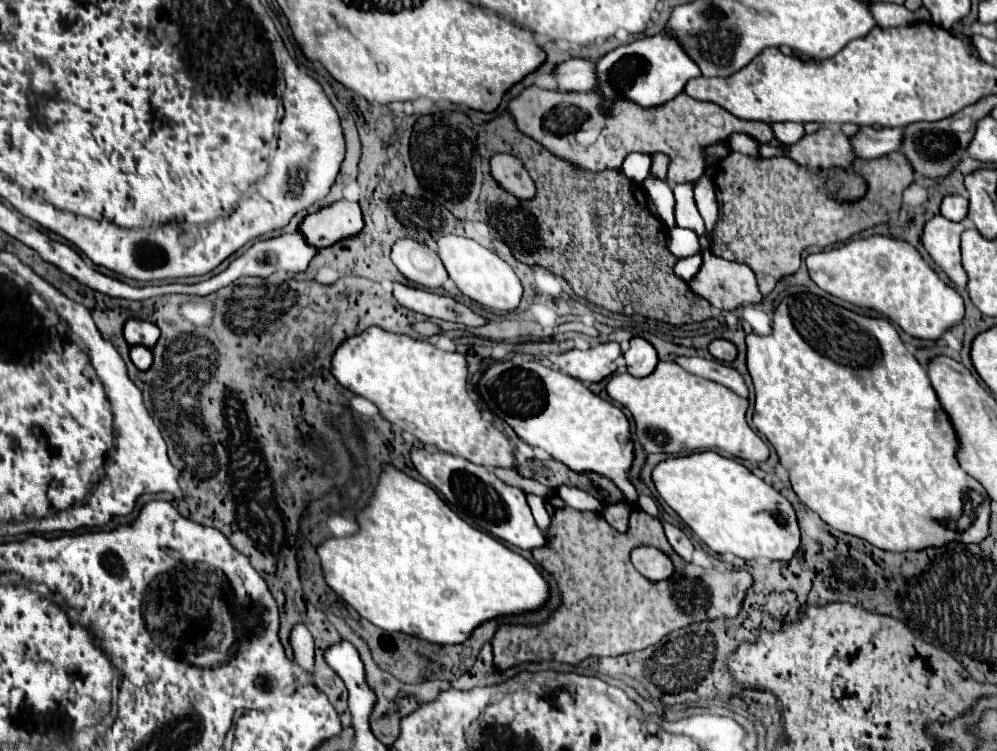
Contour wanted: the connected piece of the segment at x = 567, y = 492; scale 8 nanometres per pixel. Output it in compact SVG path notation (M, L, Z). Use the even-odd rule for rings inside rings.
M563 487L563 489L557 489L557 495L567 503L571 505L573 509L579 509L579 511L595 511L599 513L603 507L599 505L599 501L595 501L595 497L591 497L589 493L583 493L581 489L571 489L571 487Z

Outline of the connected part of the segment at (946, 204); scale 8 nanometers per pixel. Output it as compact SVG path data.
M947 195L941 203L941 215L951 221L963 221L967 217L969 201L961 195Z

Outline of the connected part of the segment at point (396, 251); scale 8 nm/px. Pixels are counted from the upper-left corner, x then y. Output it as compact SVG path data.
M411 239L397 241L391 251L391 261L409 281L415 281L423 287L441 287L449 279L443 261L425 243Z

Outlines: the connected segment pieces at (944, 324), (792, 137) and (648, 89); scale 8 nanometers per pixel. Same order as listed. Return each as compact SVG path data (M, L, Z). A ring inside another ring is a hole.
M881 235L853 239L839 249L809 255L805 263L817 287L847 303L885 315L915 339L935 341L963 319L961 295L945 285L919 251L905 241Z
M773 123L771 129L773 129L775 139L781 141L783 145L787 145L787 143L793 145L795 141L799 141L799 137L805 135L801 123Z
M663 31L653 37L645 37L645 39L613 49L603 59L599 59L597 75L599 79L597 79L595 89L599 89L607 101L615 101L623 97L623 99L631 99L645 107L655 107L655 105L663 105L671 101L673 97L677 97L685 89L685 83L689 79L701 75L701 69L685 53L677 37L667 35Z

